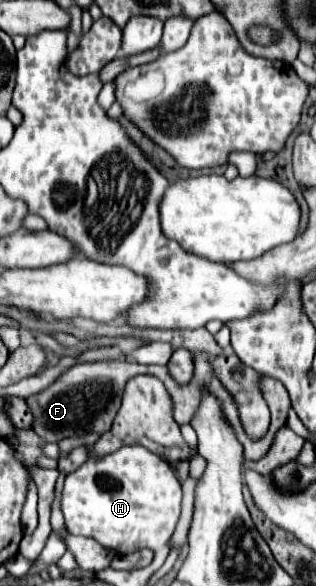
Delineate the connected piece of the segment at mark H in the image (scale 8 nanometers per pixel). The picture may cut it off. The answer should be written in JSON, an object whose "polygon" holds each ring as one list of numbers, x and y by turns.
{"polygon":[[124,445,104,459,88,459,66,477,61,511,72,535,96,539,114,553,152,549,158,559,168,557,168,539,180,517,182,489,170,465,140,445]]}

